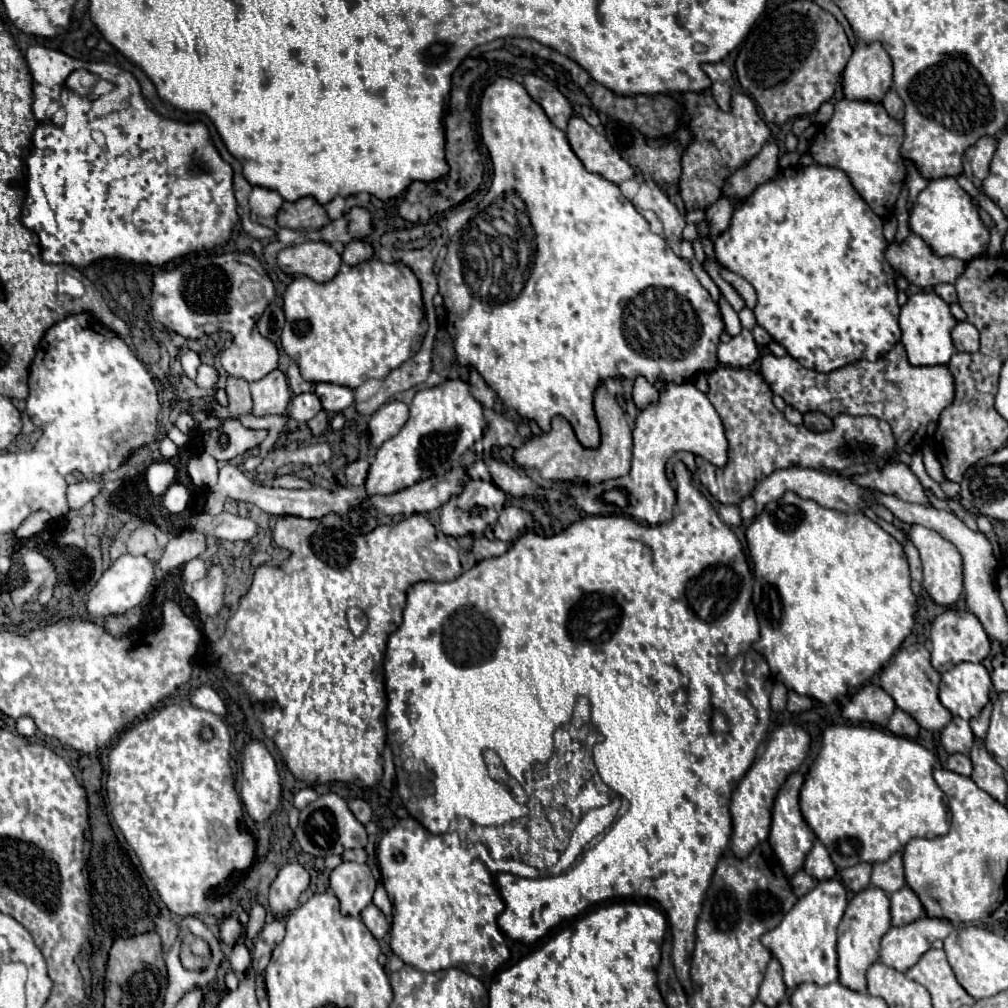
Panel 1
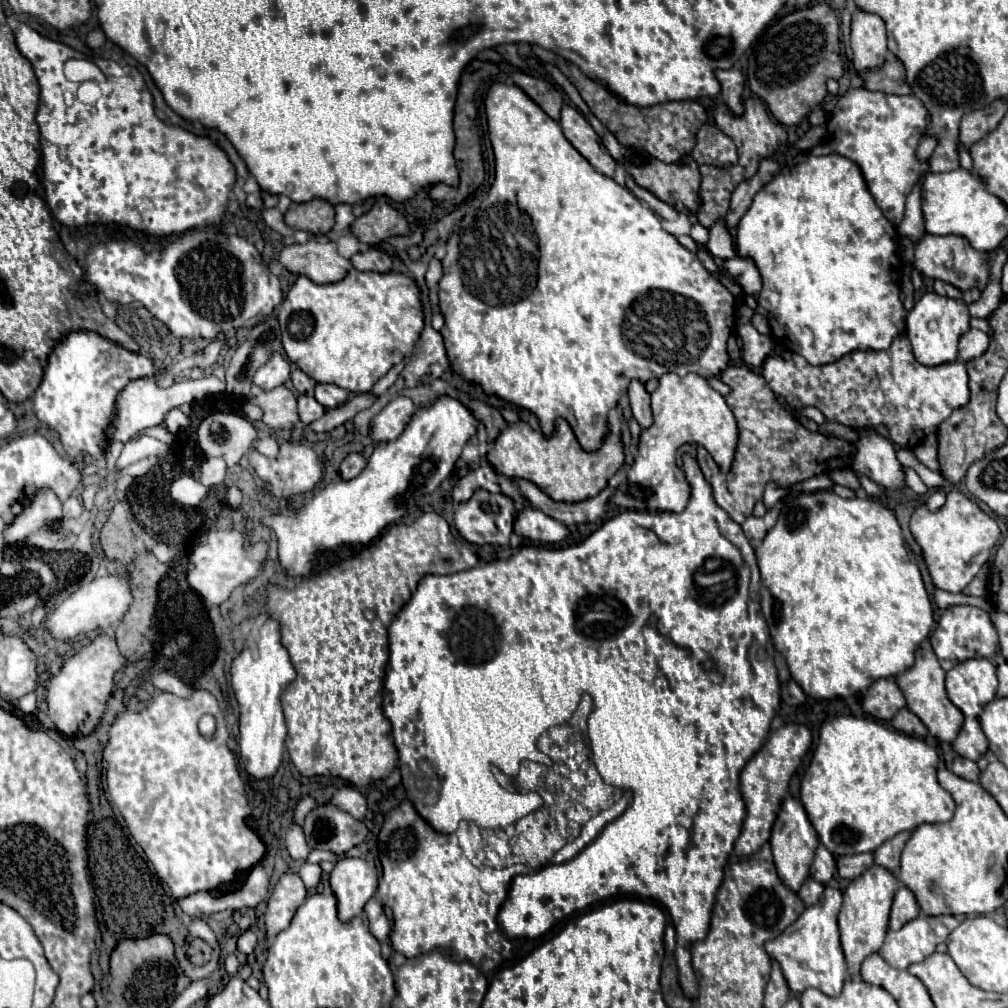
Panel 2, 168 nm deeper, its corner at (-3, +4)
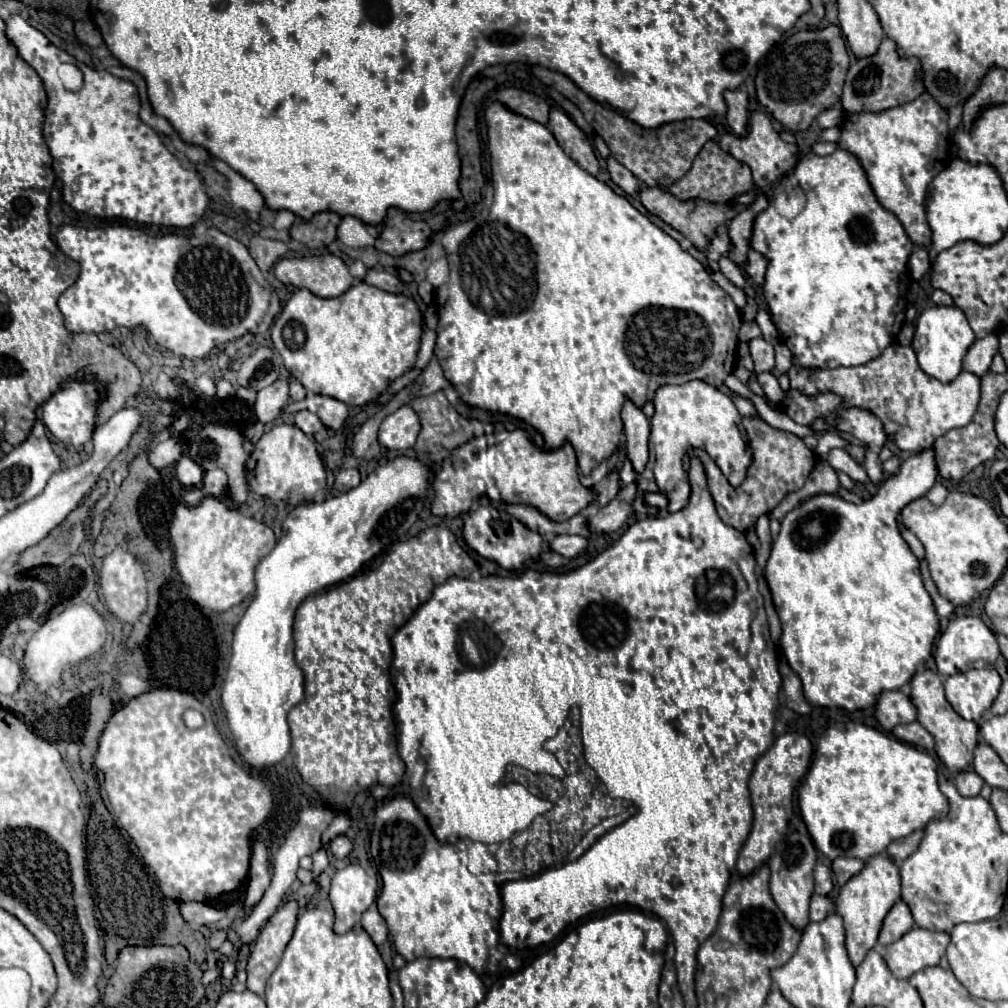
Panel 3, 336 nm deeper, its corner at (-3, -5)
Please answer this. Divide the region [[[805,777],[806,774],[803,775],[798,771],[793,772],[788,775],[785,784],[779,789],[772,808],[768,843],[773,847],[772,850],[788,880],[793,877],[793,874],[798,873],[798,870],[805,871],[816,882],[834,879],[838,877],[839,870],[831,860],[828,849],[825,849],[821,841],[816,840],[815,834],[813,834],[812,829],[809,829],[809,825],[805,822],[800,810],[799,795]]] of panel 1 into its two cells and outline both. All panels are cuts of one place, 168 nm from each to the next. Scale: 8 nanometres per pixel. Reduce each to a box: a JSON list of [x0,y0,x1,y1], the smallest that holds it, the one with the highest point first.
[[768,771,816,880],[802,840,839,882]]

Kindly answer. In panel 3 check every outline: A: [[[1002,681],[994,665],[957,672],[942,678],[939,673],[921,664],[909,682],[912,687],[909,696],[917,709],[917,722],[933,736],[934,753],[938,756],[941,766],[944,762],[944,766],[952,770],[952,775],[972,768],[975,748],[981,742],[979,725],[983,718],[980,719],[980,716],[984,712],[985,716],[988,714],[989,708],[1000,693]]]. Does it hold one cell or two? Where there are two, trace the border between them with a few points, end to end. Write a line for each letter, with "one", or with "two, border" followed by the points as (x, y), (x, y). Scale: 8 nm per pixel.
A: two, border (944, 678), (942, 681), (943, 690), (949, 705), (965, 719), (971, 719), (979, 723)

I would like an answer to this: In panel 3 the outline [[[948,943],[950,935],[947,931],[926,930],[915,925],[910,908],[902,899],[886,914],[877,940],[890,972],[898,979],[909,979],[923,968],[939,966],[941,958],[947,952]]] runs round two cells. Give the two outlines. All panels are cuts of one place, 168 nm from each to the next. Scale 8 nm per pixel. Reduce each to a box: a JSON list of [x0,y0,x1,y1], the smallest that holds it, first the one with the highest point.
[[877,899,915,949],[882,925,950,979]]

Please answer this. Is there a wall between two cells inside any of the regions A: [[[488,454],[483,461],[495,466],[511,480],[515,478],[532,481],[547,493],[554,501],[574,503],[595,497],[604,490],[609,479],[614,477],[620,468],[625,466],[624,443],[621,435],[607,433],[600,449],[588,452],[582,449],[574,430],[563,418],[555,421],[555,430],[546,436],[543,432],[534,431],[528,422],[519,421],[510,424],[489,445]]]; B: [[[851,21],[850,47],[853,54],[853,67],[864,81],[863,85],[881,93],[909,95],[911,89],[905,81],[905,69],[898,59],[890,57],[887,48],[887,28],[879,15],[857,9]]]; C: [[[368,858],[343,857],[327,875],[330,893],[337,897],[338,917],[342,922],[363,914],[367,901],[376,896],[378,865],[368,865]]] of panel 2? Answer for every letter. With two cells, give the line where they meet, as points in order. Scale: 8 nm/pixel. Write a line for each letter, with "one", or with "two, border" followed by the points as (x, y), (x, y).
A: one
B: two, border (889, 56), (880, 68), (870, 70), (862, 77)
C: one

